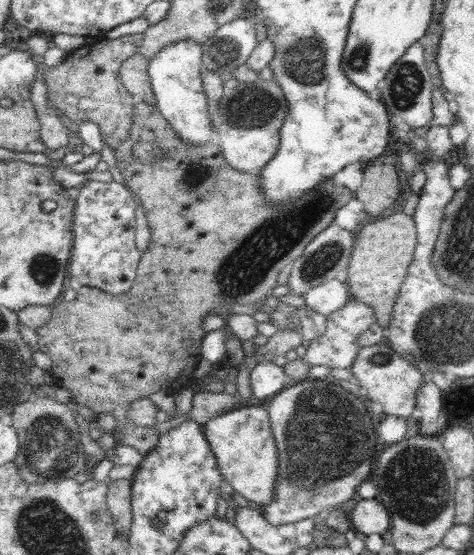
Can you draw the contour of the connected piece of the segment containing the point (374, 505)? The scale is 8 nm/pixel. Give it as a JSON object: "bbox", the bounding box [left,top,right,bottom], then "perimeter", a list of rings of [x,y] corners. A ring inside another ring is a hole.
{"bbox":[350,499,391,535],"perimeter":[[[363,499],[356,503],[356,507],[350,513],[352,527],[364,535],[372,533],[384,533],[391,528],[391,519],[386,507],[376,499]]]}

